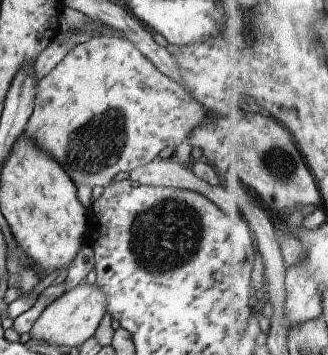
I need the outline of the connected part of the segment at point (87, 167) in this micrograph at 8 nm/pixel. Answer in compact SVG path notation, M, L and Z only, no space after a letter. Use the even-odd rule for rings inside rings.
M98 35L74 46L35 87L35 103L23 132L46 150L68 173L75 185L106 187L119 172L150 163L165 147L175 149L188 140L189 131L207 120L209 113L177 81L164 75L126 38Z

